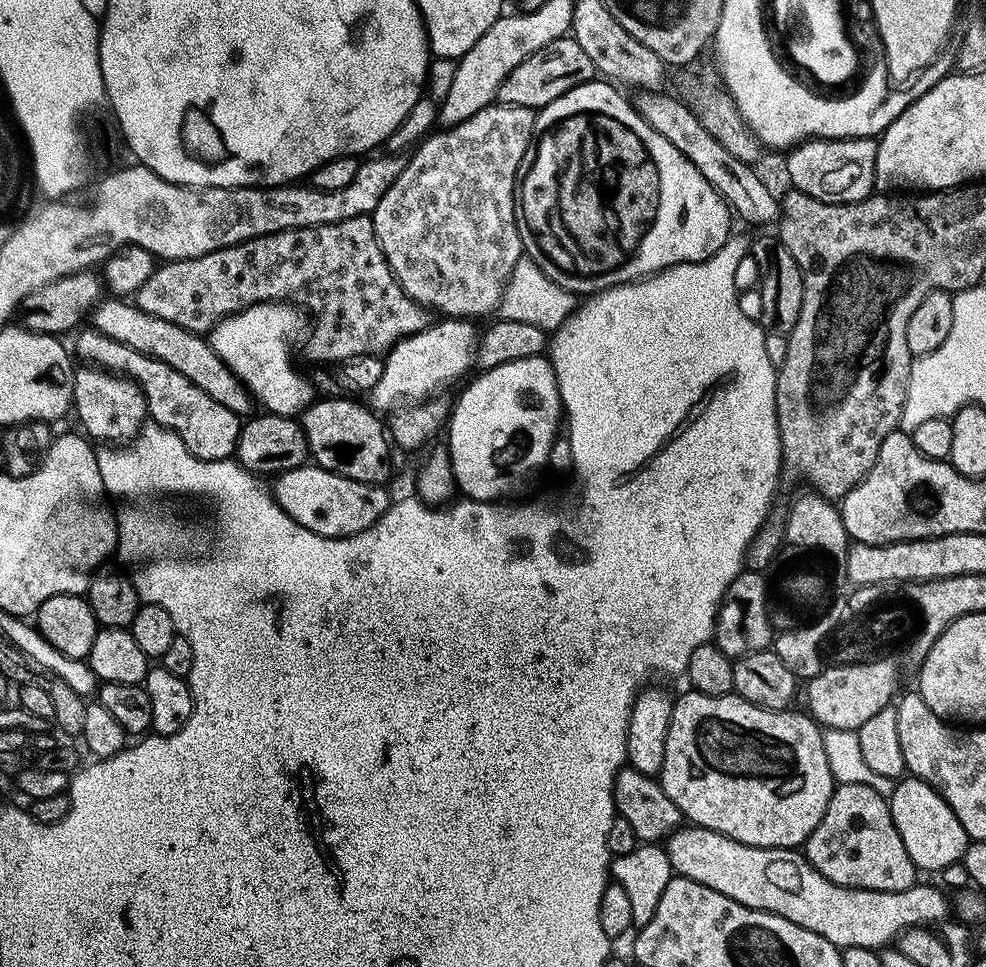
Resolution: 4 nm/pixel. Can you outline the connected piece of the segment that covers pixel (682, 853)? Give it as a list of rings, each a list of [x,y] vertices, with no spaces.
[[[677,828],[666,841],[666,851],[675,875],[710,886],[742,906],[786,918],[841,950],[854,946],[883,949],[908,928],[935,925],[935,920],[943,921],[950,912],[949,901],[939,887],[917,882],[901,892],[883,892],[838,886],[830,878],[822,878],[803,851],[746,846],[709,828]]]

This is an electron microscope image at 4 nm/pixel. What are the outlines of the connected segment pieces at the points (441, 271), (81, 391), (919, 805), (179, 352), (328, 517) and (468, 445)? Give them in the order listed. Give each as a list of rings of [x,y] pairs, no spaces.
[[[496,102],[483,108],[478,114],[474,114],[474,118],[470,118],[458,126],[433,131],[425,136],[415,151],[407,157],[402,174],[398,174],[398,178],[394,178],[394,186],[390,186],[390,190],[386,190],[386,194],[382,194],[382,202],[378,202],[371,217],[374,222],[374,234],[378,238],[378,246],[386,258],[394,278],[400,283],[402,290],[409,298],[423,304],[433,313],[440,312],[436,314],[443,314],[448,318],[477,318],[476,316],[484,316],[487,312],[495,313],[499,309],[500,300],[508,286],[508,279],[511,278],[511,272],[522,257],[520,231],[516,225],[518,215],[516,189],[520,163],[526,154],[529,142],[532,141],[532,128],[535,124],[536,112],[533,109],[522,106],[509,108],[506,104]]]
[[[80,366],[75,369],[72,408],[74,416],[76,412],[84,427],[81,428],[83,435],[104,446],[123,446],[136,439],[149,419],[146,398],[133,380],[95,366]]]
[[[908,774],[897,783],[890,803],[894,826],[898,826],[898,834],[902,834],[906,854],[910,854],[921,873],[939,874],[946,866],[961,863],[970,841],[966,830],[962,830],[962,822],[958,822],[954,810],[950,810],[946,798],[942,798],[937,788]]]
[[[104,298],[90,313],[91,327],[97,332],[106,334],[114,342],[122,342],[130,346],[130,350],[138,350],[147,356],[158,358],[166,362],[166,366],[174,366],[178,374],[186,374],[194,386],[210,394],[214,402],[226,406],[226,410],[234,410],[234,414],[241,418],[253,415],[254,401],[252,393],[235,374],[218,358],[211,343],[201,333],[191,332],[182,326],[174,326],[174,322],[166,322],[166,318],[154,318],[154,314],[146,314],[135,303],[124,298]]]
[[[317,466],[282,472],[275,480],[274,495],[278,506],[282,506],[282,510],[294,518],[294,522],[306,526],[306,530],[319,536],[356,536],[374,526],[390,503],[387,487],[352,481]]]
[[[543,355],[506,362],[479,374],[481,376],[473,375],[463,385],[464,393],[457,398],[456,404],[454,400],[451,405],[446,425],[446,451],[452,463],[457,489],[467,499],[496,502],[501,498],[515,497],[512,495],[522,491],[535,478],[536,472],[545,471],[554,440],[562,432],[562,405],[556,370],[552,367],[552,361]]]

